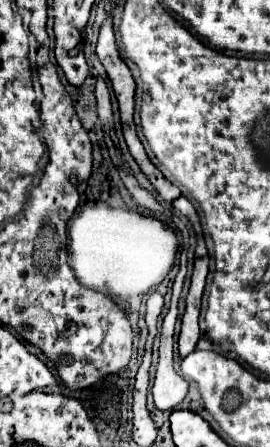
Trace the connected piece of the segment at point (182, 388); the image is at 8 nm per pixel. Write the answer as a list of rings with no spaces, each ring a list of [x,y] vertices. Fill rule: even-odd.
[[[184,268],[180,270],[180,274],[174,280],[172,286],[172,304],[168,314],[164,316],[162,322],[162,336],[160,336],[160,358],[158,358],[158,368],[156,368],[156,380],[152,386],[152,396],[154,396],[154,404],[158,410],[174,410],[188,392],[188,382],[176,374],[174,366],[172,366],[172,344],[174,344],[174,322],[178,316],[178,298],[182,292],[182,282],[184,282]]]

